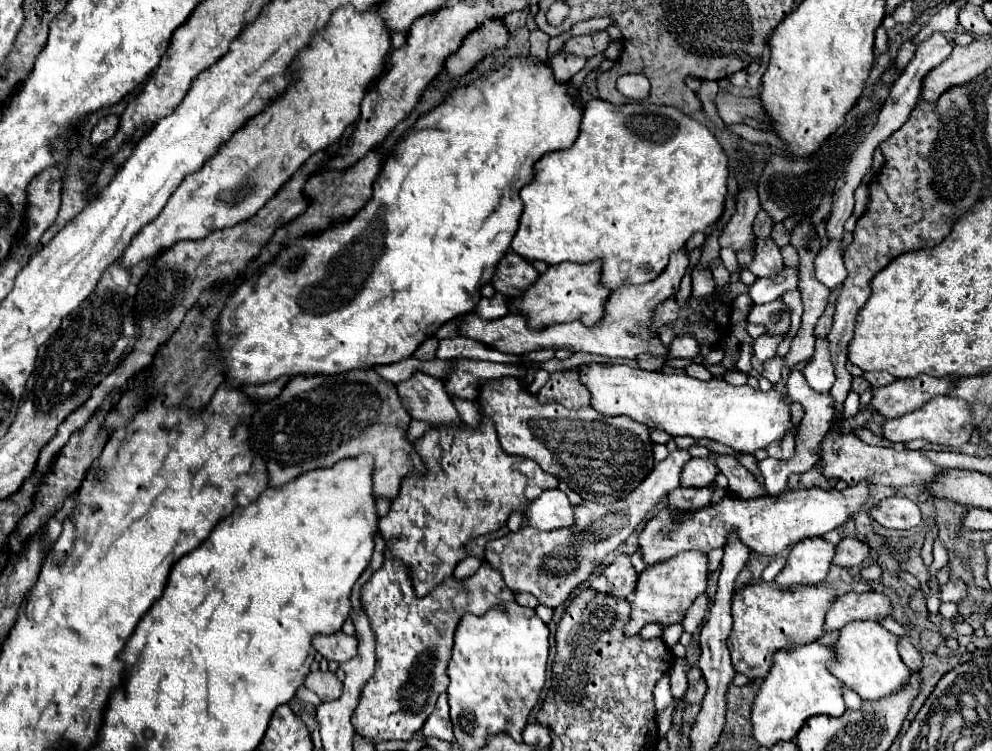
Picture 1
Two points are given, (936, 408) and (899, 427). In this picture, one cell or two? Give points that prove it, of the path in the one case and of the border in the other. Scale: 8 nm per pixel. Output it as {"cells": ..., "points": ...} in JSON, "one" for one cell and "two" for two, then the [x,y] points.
{"cells":"one","points":[[919,417]]}

